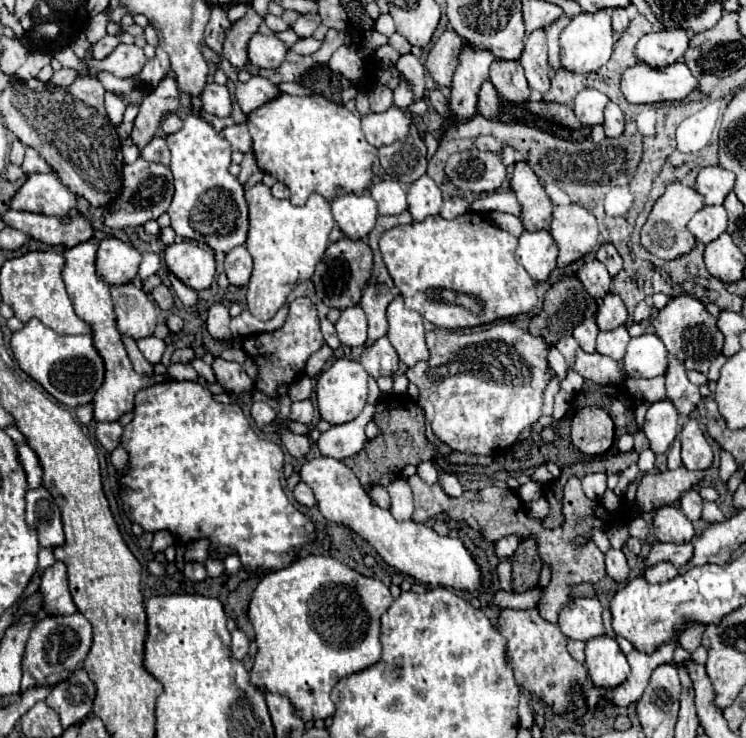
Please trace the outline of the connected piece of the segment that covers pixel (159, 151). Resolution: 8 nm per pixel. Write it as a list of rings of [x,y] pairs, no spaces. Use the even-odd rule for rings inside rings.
[[[154,138],[144,150],[142,150],[142,158],[146,158],[148,162],[156,162],[156,164],[170,164],[170,150],[166,146],[164,138]]]

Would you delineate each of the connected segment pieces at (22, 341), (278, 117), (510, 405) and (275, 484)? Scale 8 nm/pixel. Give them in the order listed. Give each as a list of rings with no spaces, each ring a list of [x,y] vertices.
[[[32,318],[18,332],[12,332],[10,348],[20,368],[64,406],[76,408],[88,404],[104,380],[104,362],[88,334],[62,336],[46,328],[38,318]]]
[[[282,92],[274,100],[250,112],[246,124],[252,136],[252,148],[258,168],[288,186],[292,204],[306,204],[312,192],[318,192],[328,202],[350,192],[364,194],[364,190],[372,182],[372,164],[376,158],[376,148],[368,144],[364,134],[360,132],[360,118],[354,116],[344,104],[332,102],[322,94],[292,96]]]
[[[496,320],[496,322],[490,322],[486,326],[476,326],[476,328],[462,328],[462,330],[432,330],[426,334],[426,344],[428,344],[428,350],[430,350],[430,360],[426,362],[418,362],[416,366],[408,368],[408,378],[410,382],[414,382],[420,390],[420,396],[418,396],[418,402],[422,402],[422,410],[424,410],[424,416],[426,416],[426,422],[432,426],[434,434],[438,436],[438,440],[442,440],[446,446],[450,446],[452,450],[458,450],[458,452],[464,452],[464,454],[488,454],[492,456],[498,454],[502,456],[522,434],[524,428],[530,428],[534,422],[538,422],[538,418],[542,416],[542,392],[550,380],[550,372],[548,372],[548,344],[544,344],[542,338],[538,336],[532,336],[528,330],[522,330],[518,328],[516,324],[508,322],[508,320]]]
[[[168,380],[168,382],[160,382],[160,384],[144,388],[144,390],[138,390],[136,398],[134,398],[134,418],[132,418],[132,422],[128,426],[124,426],[120,442],[124,442],[122,448],[128,452],[128,470],[120,478],[120,498],[122,498],[124,506],[126,506],[126,510],[130,512],[132,522],[138,522],[144,530],[148,530],[148,532],[168,530],[178,542],[184,542],[184,544],[206,538],[210,542],[210,548],[208,548],[210,554],[218,552],[220,558],[226,558],[228,554],[234,552],[234,554],[238,554],[238,558],[242,562],[242,568],[248,570],[248,572],[252,570],[258,576],[268,574],[272,570],[280,570],[282,566],[290,566],[296,560],[296,554],[300,552],[300,548],[306,542],[316,540],[314,522],[306,514],[302,514],[298,508],[294,508],[294,504],[288,500],[288,496],[286,496],[286,492],[284,492],[284,488],[280,484],[280,470],[282,470],[282,462],[284,462],[282,448],[272,440],[258,438],[238,404],[214,402],[212,394],[206,388],[202,388],[198,382]]]

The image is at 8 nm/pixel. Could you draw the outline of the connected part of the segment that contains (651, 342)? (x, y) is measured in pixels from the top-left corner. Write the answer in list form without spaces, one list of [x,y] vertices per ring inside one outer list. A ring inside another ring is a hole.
[[[642,334],[632,338],[624,356],[624,368],[632,378],[654,378],[664,374],[666,360],[664,342],[656,334]]]

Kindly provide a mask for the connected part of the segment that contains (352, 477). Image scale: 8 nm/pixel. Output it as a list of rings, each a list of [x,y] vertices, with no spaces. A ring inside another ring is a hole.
[[[330,456],[314,458],[302,466],[300,478],[310,484],[318,500],[318,510],[326,520],[344,524],[360,534],[382,556],[382,560],[398,572],[410,574],[412,578],[430,586],[456,590],[474,590],[480,586],[480,570],[458,538],[440,536],[428,524],[418,524],[412,520],[400,522],[392,518],[390,510],[384,510],[370,500],[356,474],[340,460]]]

